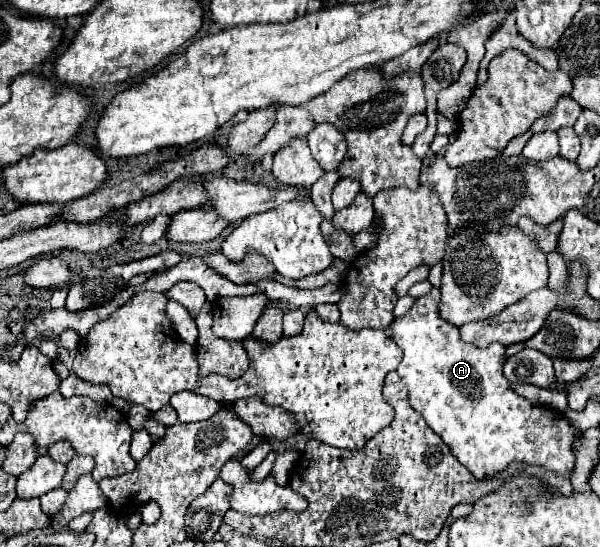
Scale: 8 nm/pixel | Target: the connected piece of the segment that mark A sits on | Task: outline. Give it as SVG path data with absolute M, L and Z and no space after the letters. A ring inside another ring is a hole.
M433 287L426 296L418 298L402 318L396 318L390 326L394 330L394 342L404 352L404 358L398 366L398 374L410 390L410 406L424 416L428 426L448 444L452 454L472 474L476 474L476 478L490 478L502 472L514 460L544 466L548 470L554 470L556 474L570 478L570 472L574 468L574 456L582 442L582 432L570 426L564 414L554 412L546 406L534 406L526 398L512 392L508 380L502 376L506 348L500 344L478 348L474 344L464 342L460 338L458 326L452 326L450 322L440 318L440 299L440 290Z

